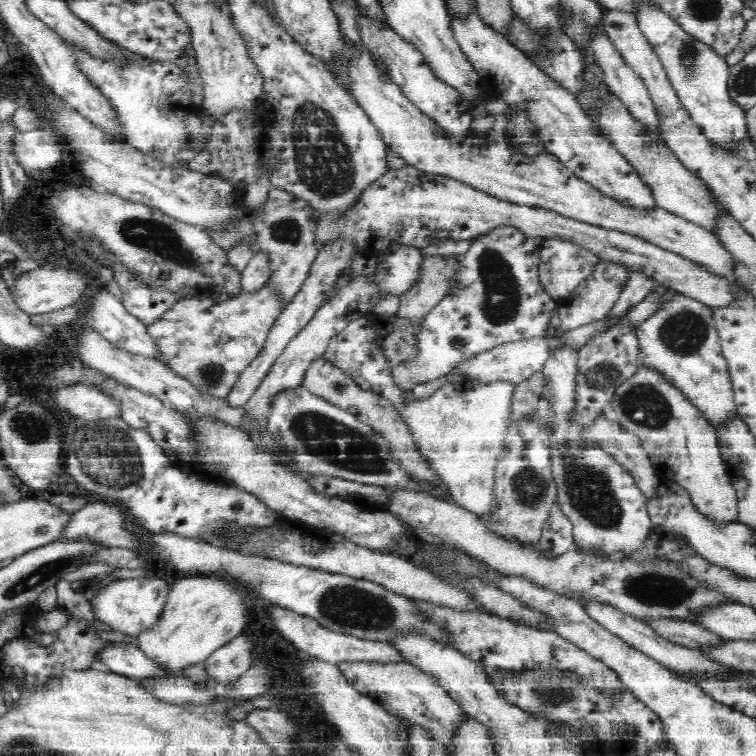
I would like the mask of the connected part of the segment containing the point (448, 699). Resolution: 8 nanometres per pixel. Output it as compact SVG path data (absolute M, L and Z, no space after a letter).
M342 660L337 664L339 669L352 681L354 688L364 695L373 697L376 702L381 705L392 715L394 712L399 712L401 716L411 718L412 722L423 724L429 731L442 742L446 743L446 748L450 751L450 730L454 730L458 718L462 716L460 713L461 706L452 697L438 685L427 672L420 670L419 667L414 666L404 660L388 660L382 662L381 660Z

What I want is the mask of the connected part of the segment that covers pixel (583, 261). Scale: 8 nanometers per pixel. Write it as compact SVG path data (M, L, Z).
M543 239L539 245L539 281L552 299L566 299L600 261L593 252L572 242Z

